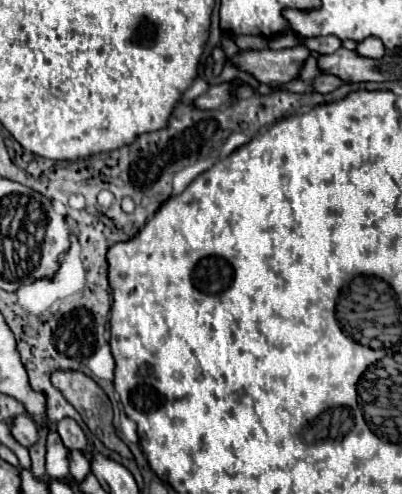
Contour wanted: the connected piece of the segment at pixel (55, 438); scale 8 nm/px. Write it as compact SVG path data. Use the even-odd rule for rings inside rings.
M50 432L46 438L48 450L46 450L46 472L50 478L64 478L68 476L68 448L62 444L60 436L56 432Z

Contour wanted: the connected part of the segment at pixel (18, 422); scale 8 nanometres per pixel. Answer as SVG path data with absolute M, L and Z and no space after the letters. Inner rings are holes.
M18 414L16 418L14 418L14 426L12 426L12 434L14 434L14 438L22 444L22 446L26 446L26 448L30 448L30 446L34 446L36 442L38 442L38 426L36 426L36 422L28 416L28 414Z

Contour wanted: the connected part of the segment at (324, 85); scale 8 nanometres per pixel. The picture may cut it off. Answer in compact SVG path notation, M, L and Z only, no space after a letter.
M322 74L322 76L314 78L312 88L314 88L316 92L328 94L328 92L334 92L336 88L340 88L342 84L344 84L344 82L342 82L342 78L338 78L338 76L334 76L334 74Z

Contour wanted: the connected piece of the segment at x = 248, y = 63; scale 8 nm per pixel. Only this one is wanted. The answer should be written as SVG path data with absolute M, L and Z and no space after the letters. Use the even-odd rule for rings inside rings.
M296 46L288 50L262 50L262 52L240 52L232 62L244 72L254 74L254 78L272 88L280 88L300 76L310 50L306 46Z

